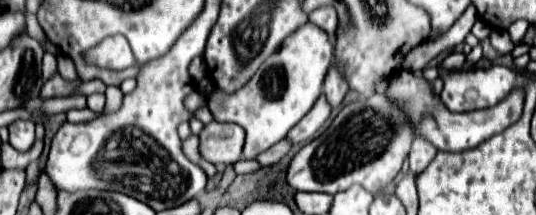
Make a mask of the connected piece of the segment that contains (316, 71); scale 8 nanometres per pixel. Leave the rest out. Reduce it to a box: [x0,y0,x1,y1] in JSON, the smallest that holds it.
[208,23,334,159]

